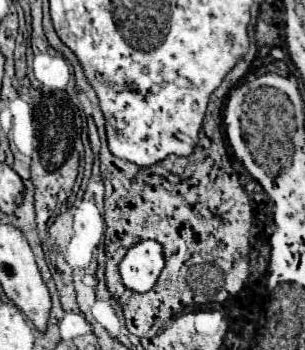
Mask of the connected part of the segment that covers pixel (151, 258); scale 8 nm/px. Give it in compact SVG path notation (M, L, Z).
M141 240L119 264L123 284L133 292L149 292L165 268L163 246L157 240Z

